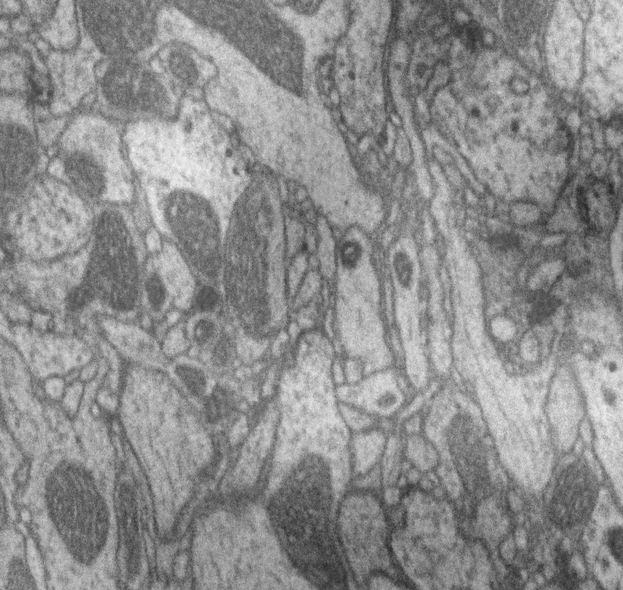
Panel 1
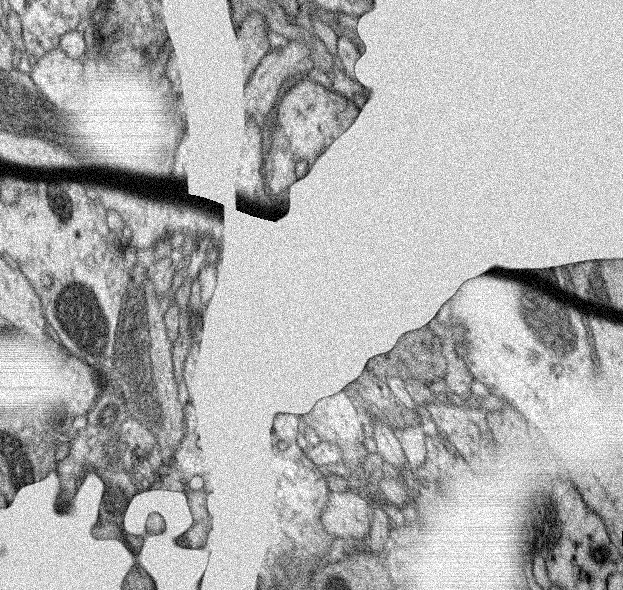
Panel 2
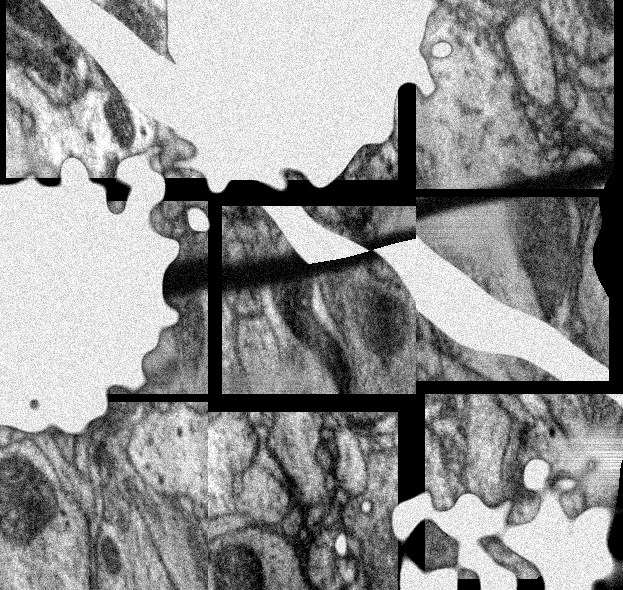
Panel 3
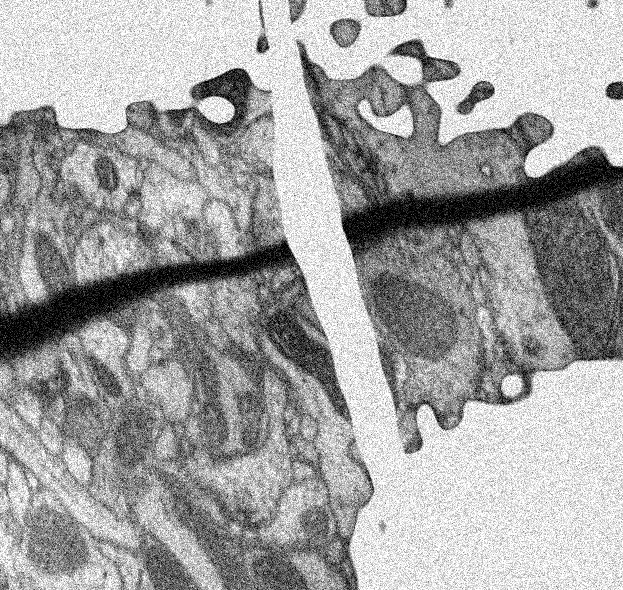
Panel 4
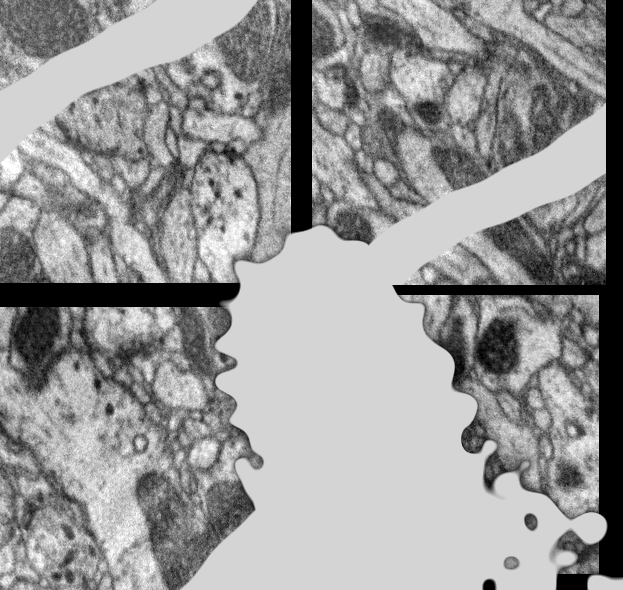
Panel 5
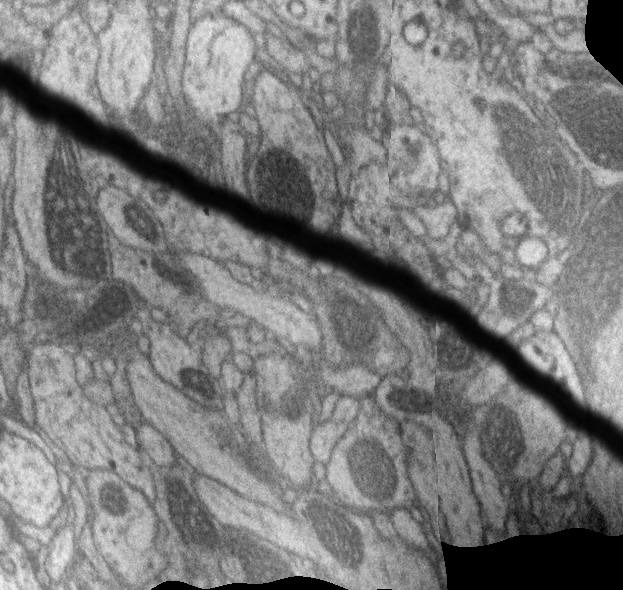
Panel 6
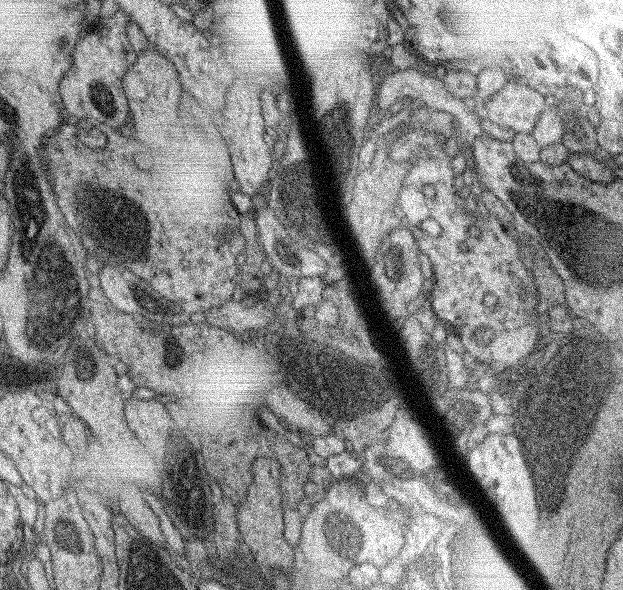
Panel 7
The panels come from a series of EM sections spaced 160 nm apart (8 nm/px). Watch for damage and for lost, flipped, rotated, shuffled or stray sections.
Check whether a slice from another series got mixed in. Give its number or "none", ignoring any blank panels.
none

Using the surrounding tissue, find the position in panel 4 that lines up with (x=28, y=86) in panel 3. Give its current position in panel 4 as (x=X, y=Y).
(x=21, y=171)

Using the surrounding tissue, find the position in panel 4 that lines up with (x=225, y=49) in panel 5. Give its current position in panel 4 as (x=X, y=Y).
(x=556, y=308)

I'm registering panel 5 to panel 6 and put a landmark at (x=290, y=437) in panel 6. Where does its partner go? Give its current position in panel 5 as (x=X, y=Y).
(x=551, y=219)

